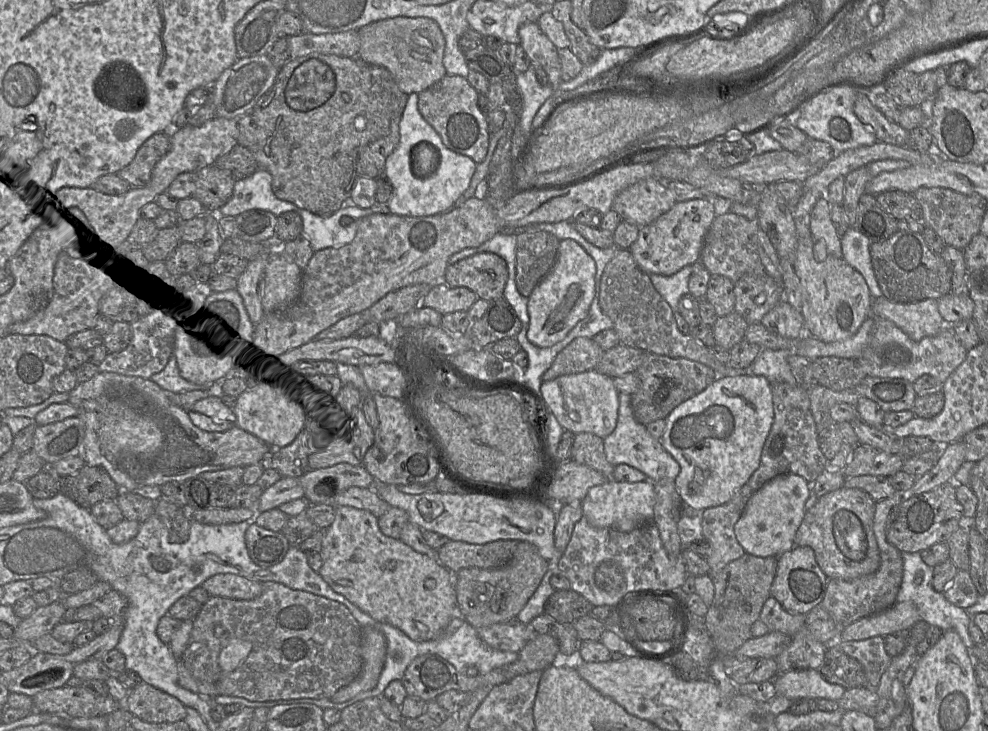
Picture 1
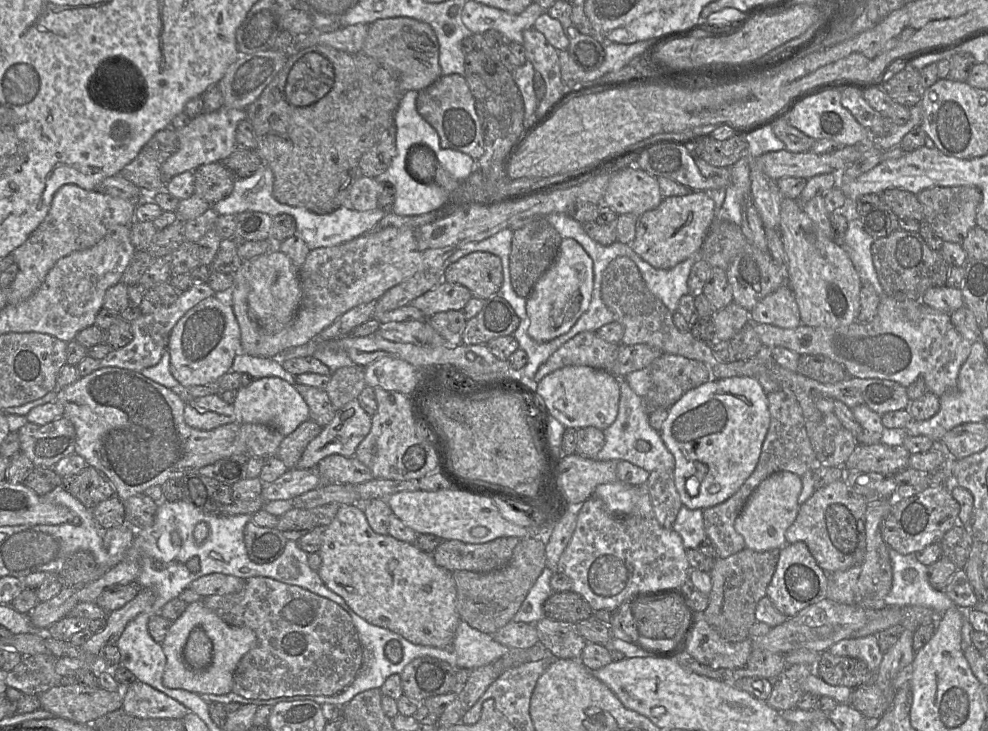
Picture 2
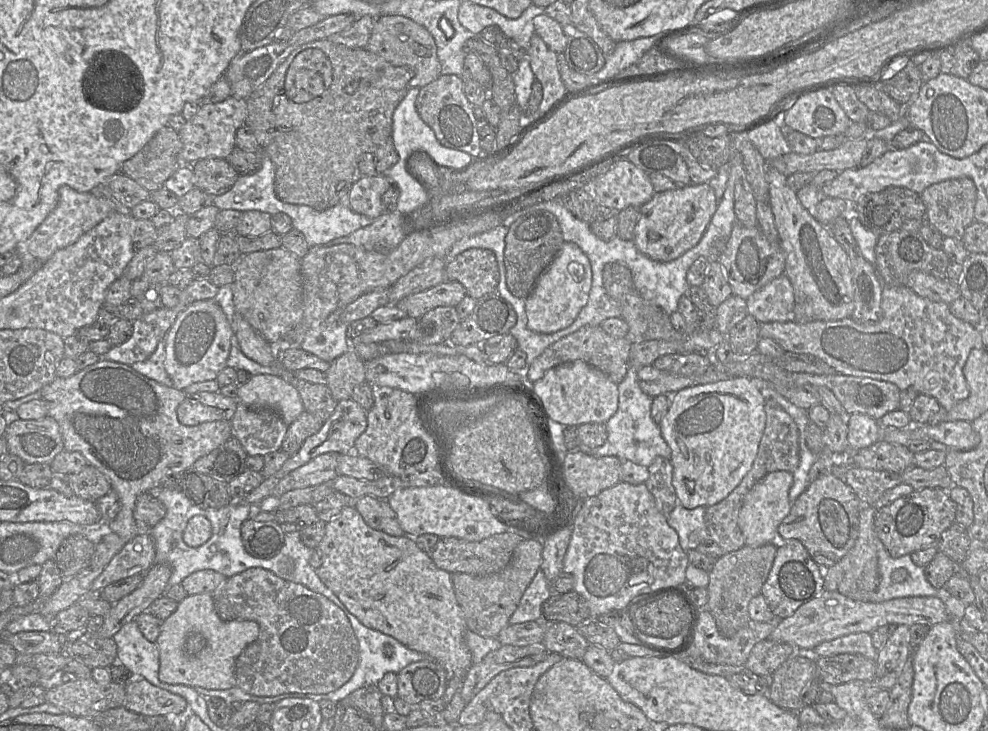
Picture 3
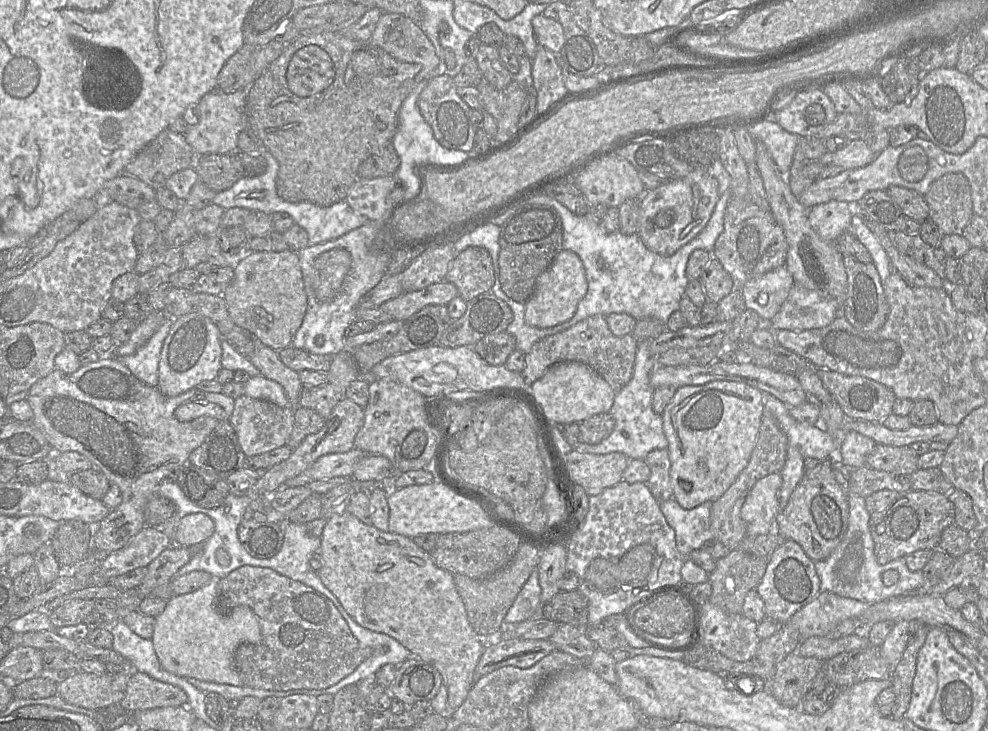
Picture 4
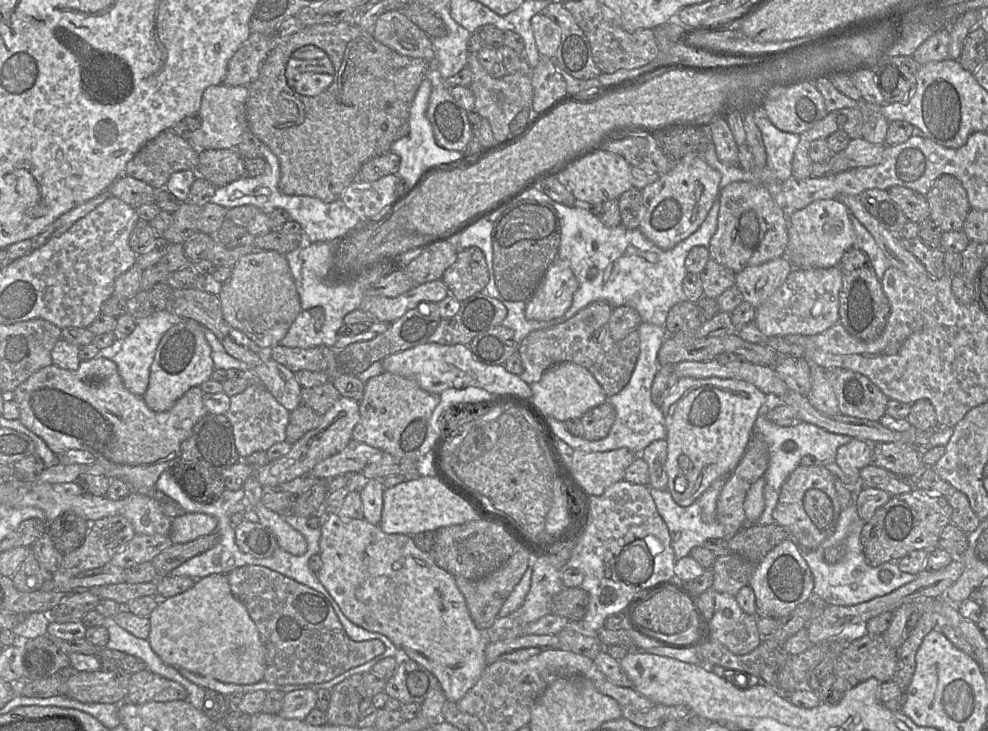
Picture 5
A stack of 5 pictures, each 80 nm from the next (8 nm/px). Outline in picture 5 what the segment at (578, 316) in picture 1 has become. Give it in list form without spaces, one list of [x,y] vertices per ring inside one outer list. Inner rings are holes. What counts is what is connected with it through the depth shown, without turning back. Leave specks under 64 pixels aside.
[[[557,257],[527,301],[525,317],[538,321],[561,317],[570,308],[578,287],[569,262]]]

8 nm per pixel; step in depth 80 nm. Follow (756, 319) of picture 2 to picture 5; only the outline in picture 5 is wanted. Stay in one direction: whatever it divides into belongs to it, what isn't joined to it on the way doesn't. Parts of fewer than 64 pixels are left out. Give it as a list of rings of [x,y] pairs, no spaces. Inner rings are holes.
[[[779,257],[738,272],[735,285],[743,300],[757,308],[785,282],[792,269],[794,267],[786,257]]]

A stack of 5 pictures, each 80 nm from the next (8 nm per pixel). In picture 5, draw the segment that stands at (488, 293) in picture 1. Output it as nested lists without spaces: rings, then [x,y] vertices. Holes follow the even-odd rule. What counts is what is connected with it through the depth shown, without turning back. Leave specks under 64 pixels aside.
[[[471,246],[457,253],[457,258],[443,273],[442,281],[446,284],[449,293],[460,302],[483,291],[489,281],[489,273],[483,251]]]

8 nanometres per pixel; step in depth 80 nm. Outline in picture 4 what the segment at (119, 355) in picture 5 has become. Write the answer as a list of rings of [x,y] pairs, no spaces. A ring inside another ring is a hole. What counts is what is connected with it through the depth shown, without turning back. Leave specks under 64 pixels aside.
[[[168,318],[134,354],[117,357],[131,373],[140,381],[150,385],[158,385],[158,367],[163,343],[169,334],[175,318]]]

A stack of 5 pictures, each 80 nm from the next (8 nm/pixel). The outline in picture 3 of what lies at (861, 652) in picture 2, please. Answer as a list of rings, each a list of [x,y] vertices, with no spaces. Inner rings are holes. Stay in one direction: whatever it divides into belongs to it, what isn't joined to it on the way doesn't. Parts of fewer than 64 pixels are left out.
[[[871,633],[849,634],[817,645],[812,651],[813,657],[836,656],[839,654],[859,654],[875,660],[878,650],[872,644]]]

